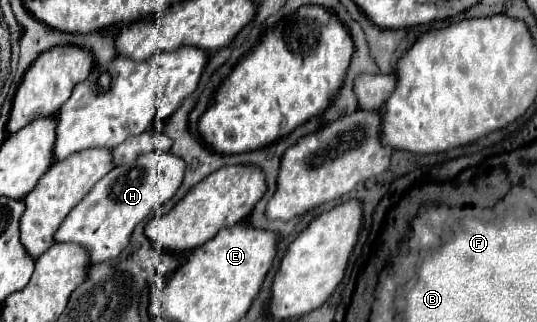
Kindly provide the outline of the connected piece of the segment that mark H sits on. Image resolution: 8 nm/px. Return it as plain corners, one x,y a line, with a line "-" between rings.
153,151
133,163
113,167
65,217
55,231
55,241
73,241
87,249
89,265
115,259
129,243
139,221
143,221
159,203
169,201
179,189
185,173
185,161
171,153

